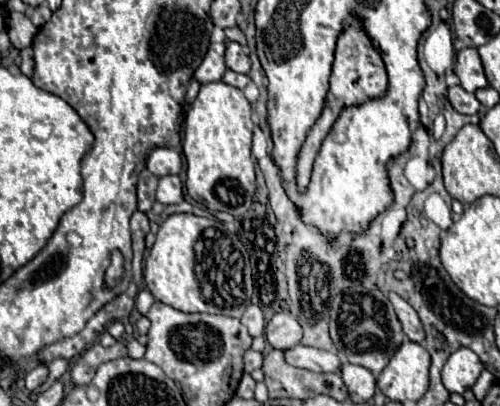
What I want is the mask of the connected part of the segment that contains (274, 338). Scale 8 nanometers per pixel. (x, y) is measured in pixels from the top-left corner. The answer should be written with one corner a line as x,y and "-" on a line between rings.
279,312
267,322
265,336
273,348
289,350
291,346
297,346
301,342
303,330
301,324
289,312

